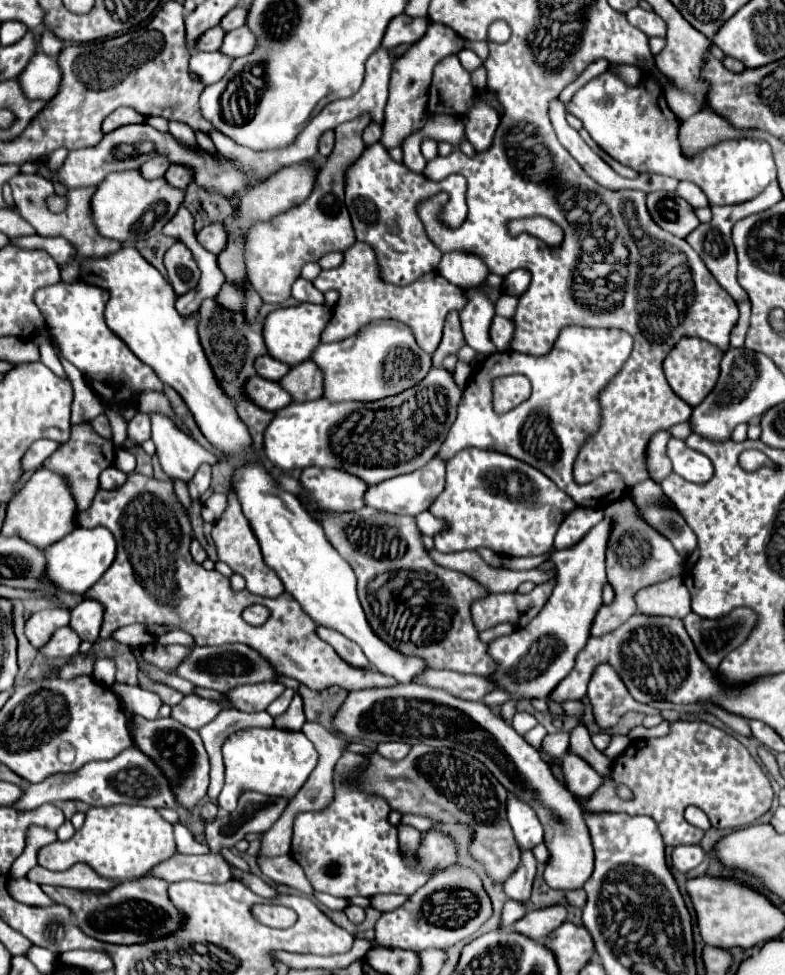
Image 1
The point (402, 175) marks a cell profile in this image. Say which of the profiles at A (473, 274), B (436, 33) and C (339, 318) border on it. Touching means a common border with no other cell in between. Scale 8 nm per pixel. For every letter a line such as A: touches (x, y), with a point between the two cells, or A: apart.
A: touches (439, 263)
B: touches (383, 145)
C: touches (380, 268)

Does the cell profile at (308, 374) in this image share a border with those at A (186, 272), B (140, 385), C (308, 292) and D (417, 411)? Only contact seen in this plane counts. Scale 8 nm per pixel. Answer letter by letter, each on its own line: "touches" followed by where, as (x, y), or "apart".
A: apart
B: apart
C: apart
D: touches (307, 400)

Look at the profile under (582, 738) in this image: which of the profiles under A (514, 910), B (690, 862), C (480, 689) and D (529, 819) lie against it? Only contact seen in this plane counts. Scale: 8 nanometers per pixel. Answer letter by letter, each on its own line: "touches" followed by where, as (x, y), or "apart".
A: apart
B: apart
C: apart
D: apart

